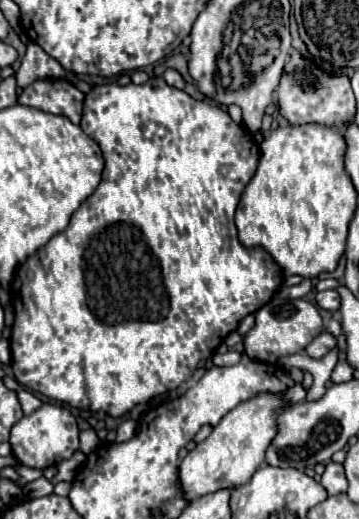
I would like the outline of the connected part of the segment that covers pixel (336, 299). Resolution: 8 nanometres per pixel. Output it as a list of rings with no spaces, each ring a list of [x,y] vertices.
[[[324,290],[324,292],[316,294],[316,302],[320,308],[336,312],[340,308],[340,294],[336,290]]]

